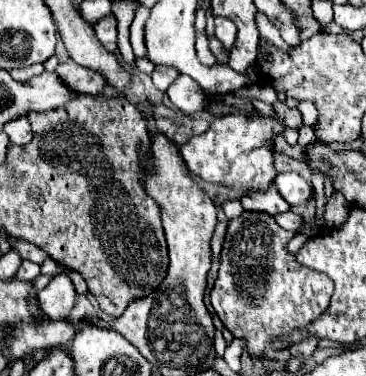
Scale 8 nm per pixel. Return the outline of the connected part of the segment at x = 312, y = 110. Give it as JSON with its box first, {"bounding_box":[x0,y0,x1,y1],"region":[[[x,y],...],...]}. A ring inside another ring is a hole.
{"bounding_box":[297,101,319,126],"region":[[[302,101],[297,105],[298,110],[300,110],[303,118],[303,123],[305,125],[309,124],[314,126],[319,121],[319,114],[312,102]]]}

